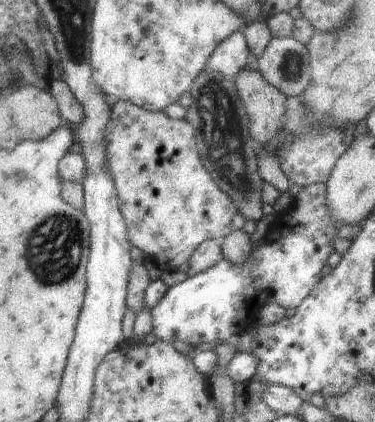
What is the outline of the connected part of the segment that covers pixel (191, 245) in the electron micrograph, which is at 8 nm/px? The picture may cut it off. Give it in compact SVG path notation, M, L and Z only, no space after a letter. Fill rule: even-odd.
M127 100L117 101L112 106L112 113L113 117L105 127L105 155L107 169L117 189L119 209L127 225L130 245L141 249L145 256L153 257L156 267L161 270L163 263L171 267L168 271L181 270L204 241L221 243L232 232L231 224L238 209L201 165L191 123L185 119L170 118L163 111L147 111Z

